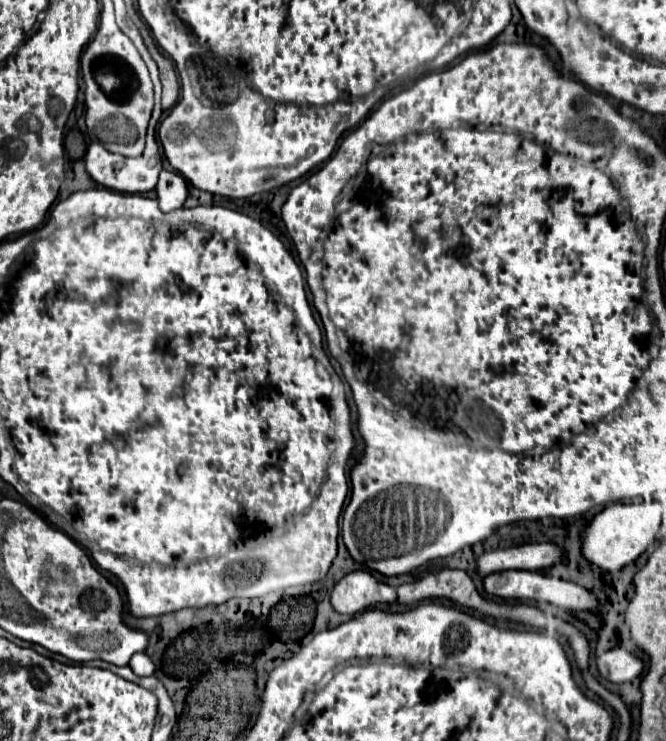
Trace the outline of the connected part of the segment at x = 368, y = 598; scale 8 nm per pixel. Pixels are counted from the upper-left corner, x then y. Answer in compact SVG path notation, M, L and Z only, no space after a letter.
M353 571L345 575L331 591L331 605L343 615L363 613L375 605L391 605L395 599L395 589L387 583L379 583L369 571Z

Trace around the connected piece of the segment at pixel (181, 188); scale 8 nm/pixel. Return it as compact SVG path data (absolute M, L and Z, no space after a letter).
M161 171L155 191L157 191L159 209L163 213L181 209L187 199L187 183L179 173L173 173L173 171Z

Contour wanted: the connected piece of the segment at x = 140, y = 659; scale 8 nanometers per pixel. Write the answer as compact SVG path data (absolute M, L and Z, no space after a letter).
M135 653L129 661L129 667L137 673L137 675L153 675L155 667L151 663L151 659L145 653Z

